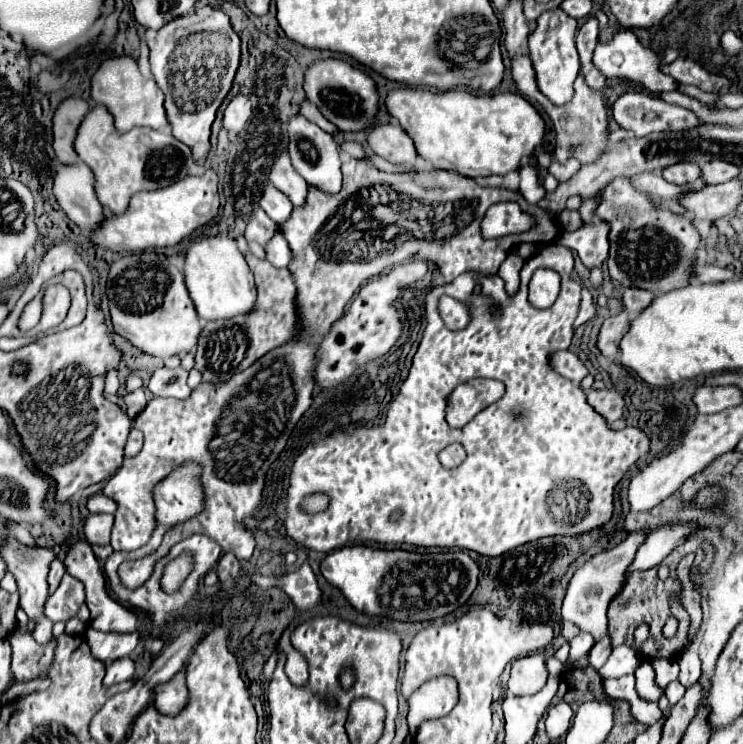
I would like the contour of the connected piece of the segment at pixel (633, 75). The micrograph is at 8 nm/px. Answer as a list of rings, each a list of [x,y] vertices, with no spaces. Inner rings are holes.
[[[621,29],[621,31],[613,37],[613,41],[609,41],[609,43],[605,43],[605,45],[597,45],[595,55],[593,55],[595,65],[597,65],[599,71],[603,71],[603,75],[607,75],[609,79],[611,79],[611,77],[627,77],[629,81],[641,83],[643,87],[647,87],[649,91],[655,91],[655,93],[673,91],[673,89],[679,87],[675,79],[671,79],[669,75],[661,73],[661,69],[659,69],[659,65],[663,63],[663,59],[665,59],[665,63],[671,63],[671,61],[675,61],[677,57],[679,57],[679,53],[673,51],[673,49],[665,51],[665,55],[653,53],[651,49],[643,47],[643,45],[637,41],[637,37],[633,35],[633,31],[629,31],[629,29]]]

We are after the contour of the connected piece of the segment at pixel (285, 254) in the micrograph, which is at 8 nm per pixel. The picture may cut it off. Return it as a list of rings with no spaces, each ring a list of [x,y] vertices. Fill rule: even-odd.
[[[281,231],[275,233],[275,239],[271,239],[271,243],[265,247],[265,253],[267,261],[273,263],[275,267],[287,267],[291,263],[291,249]]]

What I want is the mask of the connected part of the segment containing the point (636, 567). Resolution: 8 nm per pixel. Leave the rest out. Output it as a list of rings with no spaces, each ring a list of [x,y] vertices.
[[[679,523],[679,527],[657,529],[639,545],[633,563],[625,571],[625,577],[629,577],[633,571],[645,571],[645,569],[657,567],[677,547],[677,539],[687,537],[693,529],[695,525],[691,523]]]

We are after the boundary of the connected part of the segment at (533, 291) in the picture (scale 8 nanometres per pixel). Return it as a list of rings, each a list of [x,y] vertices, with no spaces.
[[[539,269],[529,283],[529,303],[547,309],[559,295],[559,275],[551,269]]]

